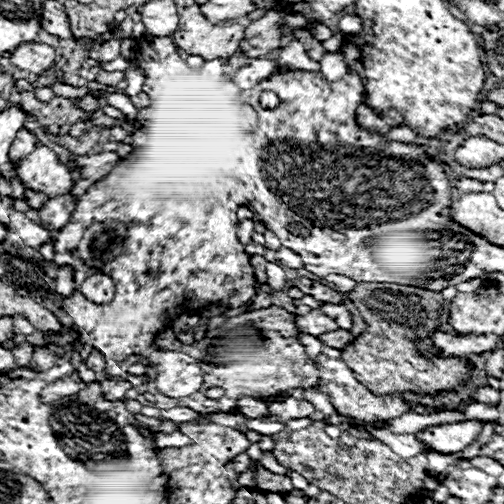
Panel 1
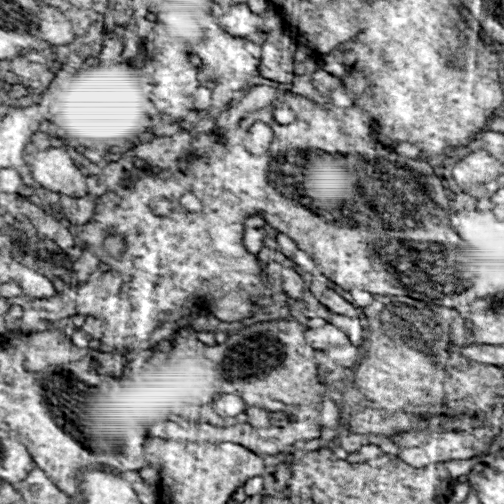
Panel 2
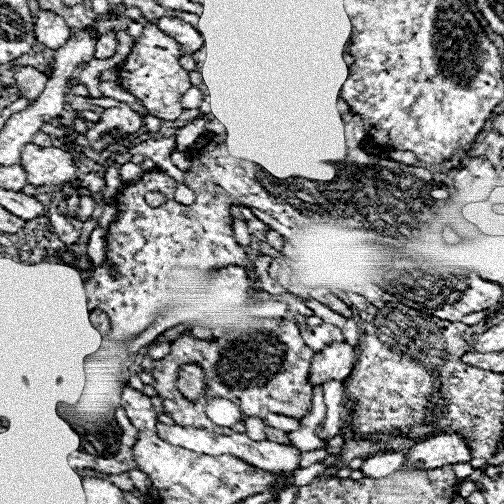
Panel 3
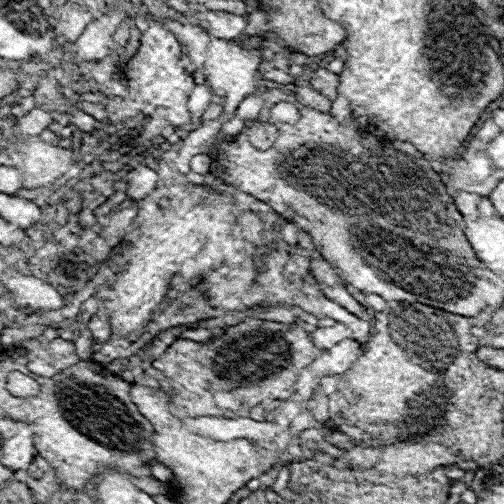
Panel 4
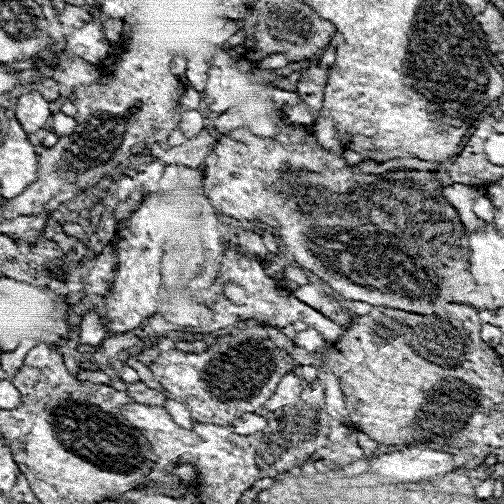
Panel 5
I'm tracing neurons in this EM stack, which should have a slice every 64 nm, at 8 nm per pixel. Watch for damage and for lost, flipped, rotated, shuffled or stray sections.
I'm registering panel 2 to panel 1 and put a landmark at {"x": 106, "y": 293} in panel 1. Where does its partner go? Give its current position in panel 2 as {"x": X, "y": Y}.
{"x": 122, "y": 287}

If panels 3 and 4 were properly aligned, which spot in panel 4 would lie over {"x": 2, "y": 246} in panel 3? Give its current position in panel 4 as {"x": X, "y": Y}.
{"x": 0, "y": 255}

